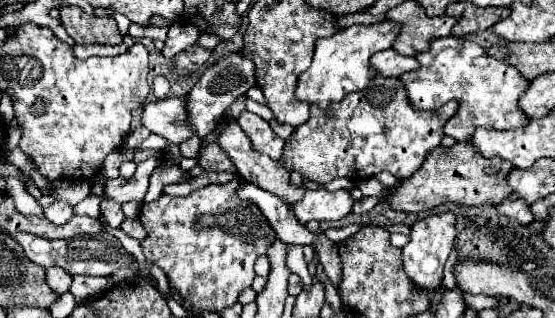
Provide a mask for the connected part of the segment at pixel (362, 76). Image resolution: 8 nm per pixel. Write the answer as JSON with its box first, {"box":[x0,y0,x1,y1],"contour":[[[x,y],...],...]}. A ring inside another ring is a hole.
{"box":[296,21,398,113],"contour":[[[382,21],[374,25],[352,25],[336,31],[332,37],[318,39],[312,65],[298,79],[296,99],[300,103],[318,105],[322,111],[328,113],[332,103],[342,101],[342,97],[352,91],[362,91],[370,83],[376,73],[368,67],[368,59],[378,51],[390,49],[396,35],[398,25],[392,21]]]}

